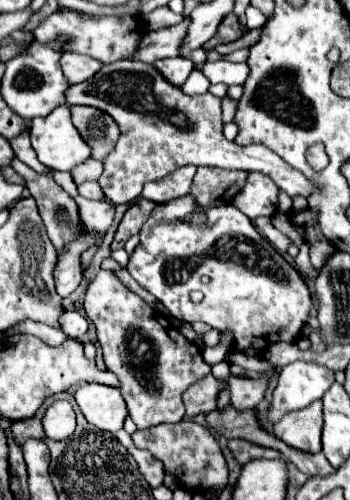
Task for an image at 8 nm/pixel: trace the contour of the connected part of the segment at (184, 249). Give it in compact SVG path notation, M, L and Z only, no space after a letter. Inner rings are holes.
M191 195L177 197L165 203L159 203L147 223L143 225L141 233L141 243L133 251L127 271L131 277L147 289L151 295L155 295L165 309L179 321L185 323L195 323L203 321L209 323L211 327L217 329L231 329L233 339L235 339L235 351L245 353L249 347L257 347L259 351L265 351L269 345L277 341L295 341L299 337L301 327L307 323L307 315L311 313L313 301L307 285L303 283L301 275L269 245L267 239L263 239L257 229L253 227L251 219L243 215L237 207L233 205L219 205L219 207L199 207ZM193 213L203 213L205 223L191 223L185 221L185 217ZM201 277L209 277L209 283L205 285ZM191 291L201 291L205 297L201 303L191 303L189 293Z

